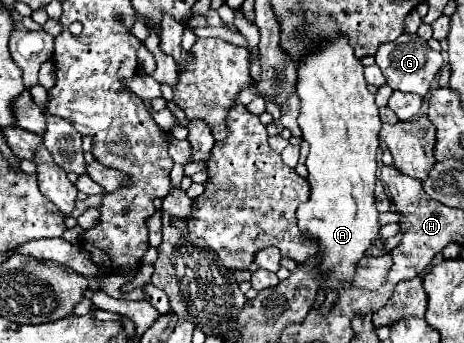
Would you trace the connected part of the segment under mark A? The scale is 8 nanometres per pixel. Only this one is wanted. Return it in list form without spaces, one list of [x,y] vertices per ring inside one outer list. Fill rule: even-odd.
[[[347,38],[321,44],[303,64],[297,68],[301,98],[299,126],[303,140],[309,144],[309,158],[305,162],[309,170],[311,196],[297,208],[297,226],[309,234],[309,240],[317,244],[317,282],[325,292],[319,314],[327,316],[337,300],[339,288],[351,288],[357,274],[359,260],[369,248],[375,248],[373,240],[379,238],[379,210],[375,206],[373,168],[377,170],[379,148],[379,108],[375,96],[367,90],[363,66],[355,58]]]

